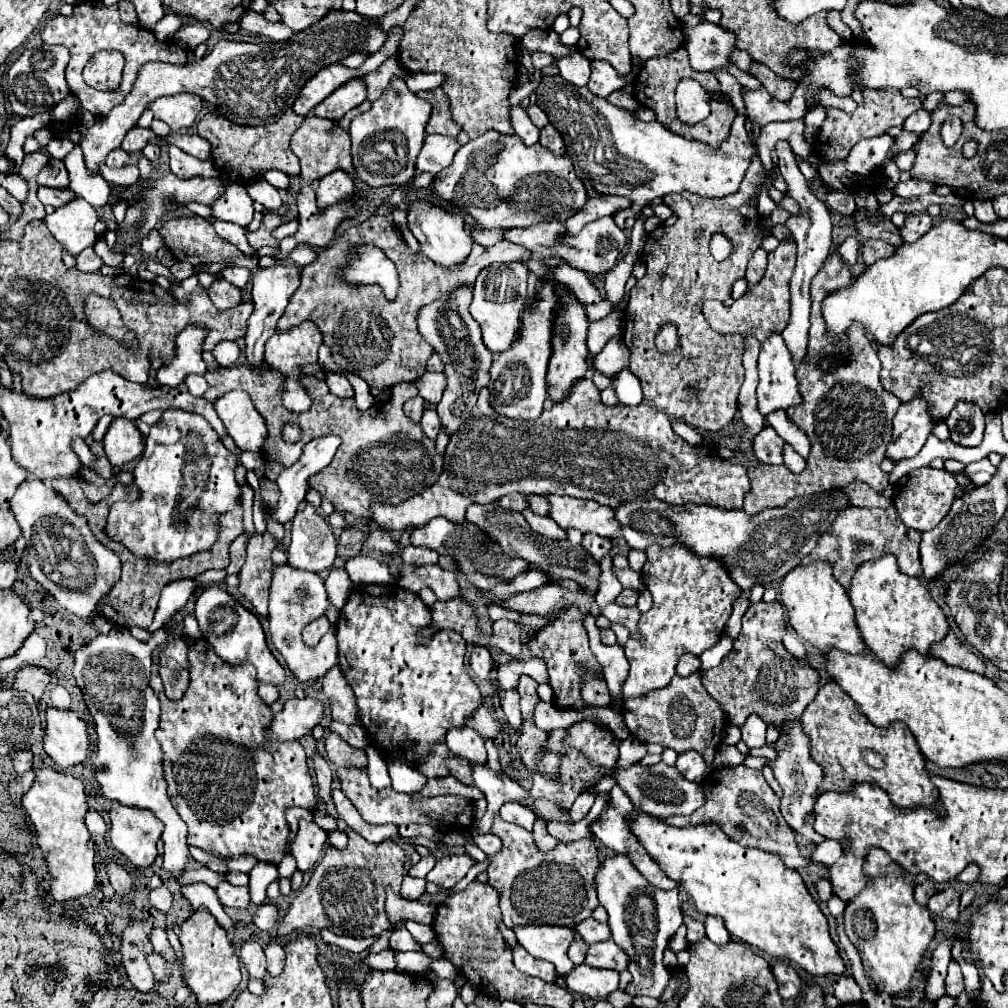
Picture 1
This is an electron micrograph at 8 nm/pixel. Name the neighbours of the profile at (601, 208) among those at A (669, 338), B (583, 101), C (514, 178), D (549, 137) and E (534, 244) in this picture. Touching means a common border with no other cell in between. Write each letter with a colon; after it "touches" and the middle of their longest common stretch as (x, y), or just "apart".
A: apart
B: touches (618, 195)
C: touches (577, 211)
D: apart
E: touches (584, 225)

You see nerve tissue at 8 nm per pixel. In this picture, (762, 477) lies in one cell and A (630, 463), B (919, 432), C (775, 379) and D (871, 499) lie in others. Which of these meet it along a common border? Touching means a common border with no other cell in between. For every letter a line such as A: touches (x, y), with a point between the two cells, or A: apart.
A: touches (750, 487)
B: touches (891, 430)
C: touches (797, 389)
D: touches (865, 483)

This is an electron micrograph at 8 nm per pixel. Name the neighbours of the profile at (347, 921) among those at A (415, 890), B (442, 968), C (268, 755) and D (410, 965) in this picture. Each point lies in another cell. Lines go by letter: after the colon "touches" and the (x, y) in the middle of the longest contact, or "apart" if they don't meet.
A: touches (401, 882)
B: apart
C: touches (314, 782)
D: apart

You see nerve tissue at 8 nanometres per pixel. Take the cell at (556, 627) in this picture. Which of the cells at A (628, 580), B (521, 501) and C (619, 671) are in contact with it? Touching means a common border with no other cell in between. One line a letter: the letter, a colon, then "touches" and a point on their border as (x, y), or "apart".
A: apart
B: apart
C: touches (589, 646)

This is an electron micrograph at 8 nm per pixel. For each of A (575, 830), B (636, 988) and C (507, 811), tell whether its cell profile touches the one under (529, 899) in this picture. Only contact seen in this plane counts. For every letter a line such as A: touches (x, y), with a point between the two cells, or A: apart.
A: touches (575, 841)
B: touches (595, 884)
C: touches (514, 823)

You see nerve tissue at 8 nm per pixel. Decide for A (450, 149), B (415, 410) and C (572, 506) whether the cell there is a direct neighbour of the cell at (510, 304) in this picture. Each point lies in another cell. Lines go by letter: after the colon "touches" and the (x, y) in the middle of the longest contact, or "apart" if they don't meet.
A: apart
B: apart
C: apart

